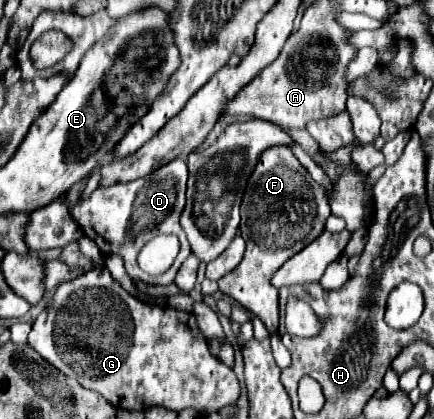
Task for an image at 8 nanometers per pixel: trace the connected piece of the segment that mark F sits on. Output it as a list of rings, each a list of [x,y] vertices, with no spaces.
[[[270,147],[258,159],[242,199],[240,233],[246,241],[242,263],[224,275],[220,291],[252,311],[270,331],[278,333],[278,289],[270,285],[274,271],[292,255],[302,251],[322,233],[322,219],[330,217],[328,201],[322,201],[322,187],[300,165],[290,147]]]

